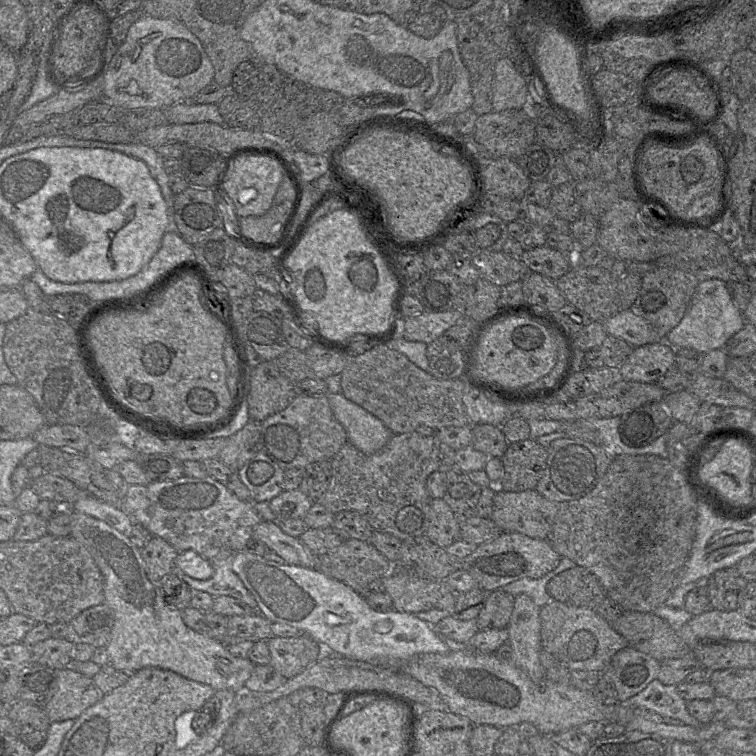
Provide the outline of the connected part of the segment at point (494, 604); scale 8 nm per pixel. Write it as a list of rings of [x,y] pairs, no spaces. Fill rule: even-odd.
[[[498,589],[487,594],[476,623],[479,630],[507,628],[514,609],[515,597]]]

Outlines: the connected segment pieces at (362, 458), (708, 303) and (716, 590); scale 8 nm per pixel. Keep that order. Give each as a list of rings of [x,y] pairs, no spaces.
[[[416,431],[393,434],[378,452],[366,455],[350,443],[346,443],[331,459],[331,481],[318,503],[333,514],[354,511],[373,528],[387,532],[401,541],[423,536],[428,528],[431,496],[427,490],[427,477],[435,472],[445,472],[455,466],[455,450],[441,442],[435,435],[425,436]]]
[[[720,279],[700,281],[681,321],[668,333],[666,341],[674,348],[691,348],[704,354],[723,349],[727,340],[746,323],[741,309],[734,303],[726,283]]]
[[[736,567],[718,570],[705,580],[710,608],[720,611],[740,610],[748,581]]]

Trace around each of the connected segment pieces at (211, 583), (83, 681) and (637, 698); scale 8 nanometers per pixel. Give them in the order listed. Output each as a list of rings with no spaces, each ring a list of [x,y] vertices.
[[[218,556],[210,561],[214,574],[208,580],[191,578],[176,567],[172,571],[180,580],[184,581],[191,590],[207,592],[211,596],[231,596],[241,600],[257,611],[257,603],[252,594],[246,589],[241,579],[233,571],[232,556]]]
[[[65,667],[57,670],[55,691],[44,710],[51,722],[76,719],[101,696],[93,678]]]
[[[654,679],[641,692],[630,697],[626,702],[619,703],[643,707],[689,726],[704,726],[688,712],[687,702],[679,695],[676,686],[665,685],[658,679]]]

